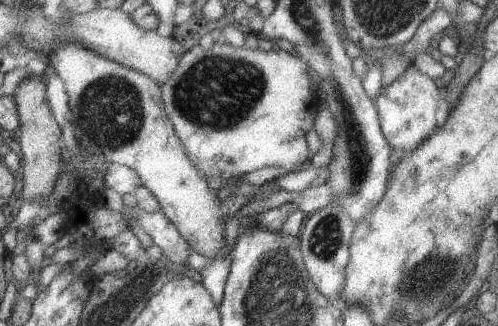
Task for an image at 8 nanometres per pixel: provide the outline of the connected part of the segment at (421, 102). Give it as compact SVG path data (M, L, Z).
M409 64L389 85L382 86L373 99L383 137L393 149L402 152L401 158L406 158L435 129L438 93L433 80Z

